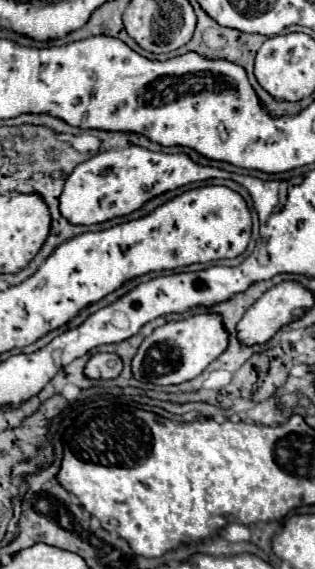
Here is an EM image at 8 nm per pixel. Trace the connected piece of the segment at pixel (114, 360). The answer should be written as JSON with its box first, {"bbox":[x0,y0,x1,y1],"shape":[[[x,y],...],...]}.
{"bbox":[84,353,122,379],"shape":[[[96,353],[90,357],[84,373],[90,379],[114,379],[122,371],[122,359],[116,353]]]}

